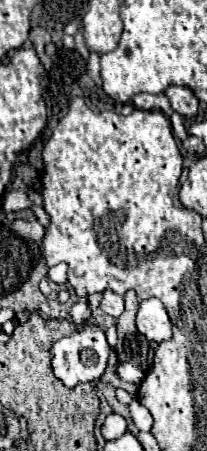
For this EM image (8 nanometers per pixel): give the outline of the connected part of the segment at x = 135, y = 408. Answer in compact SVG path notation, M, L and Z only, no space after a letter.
M134 399L134 401L130 403L130 415L132 415L134 425L136 425L140 431L150 431L150 427L152 427L152 415L148 413L148 409L146 409L138 399Z

